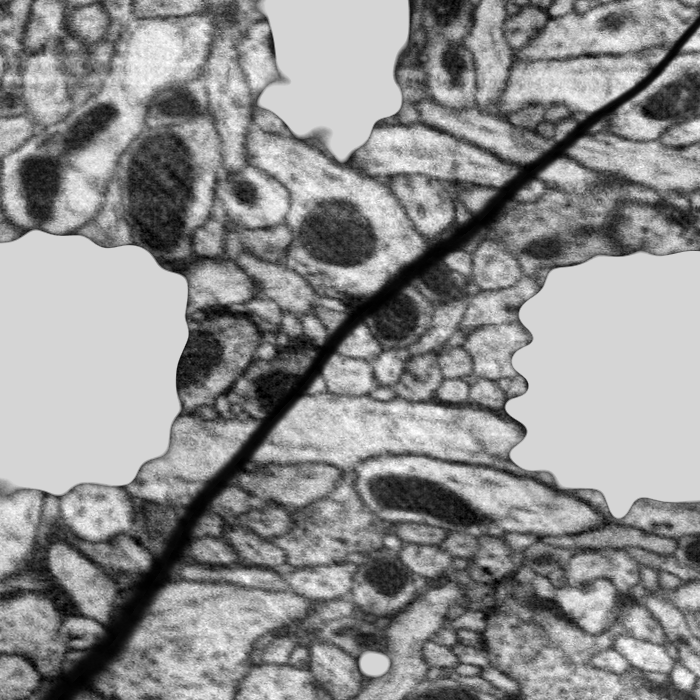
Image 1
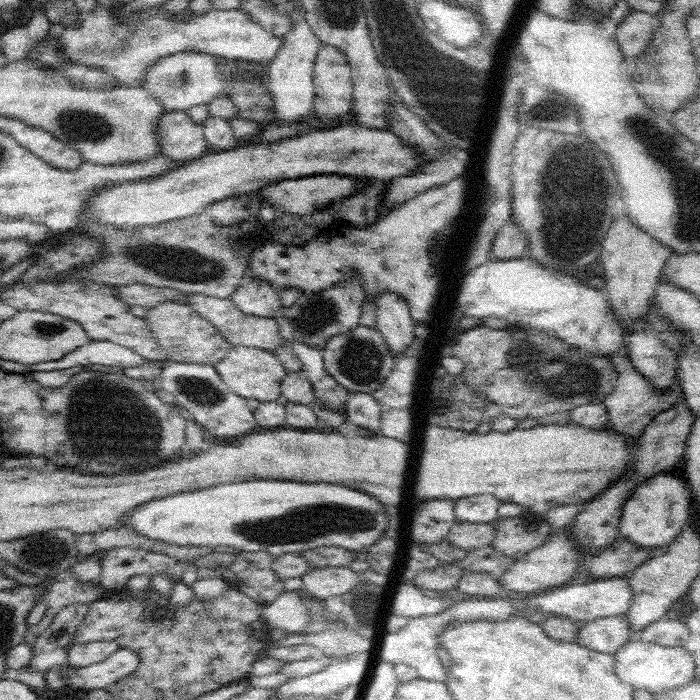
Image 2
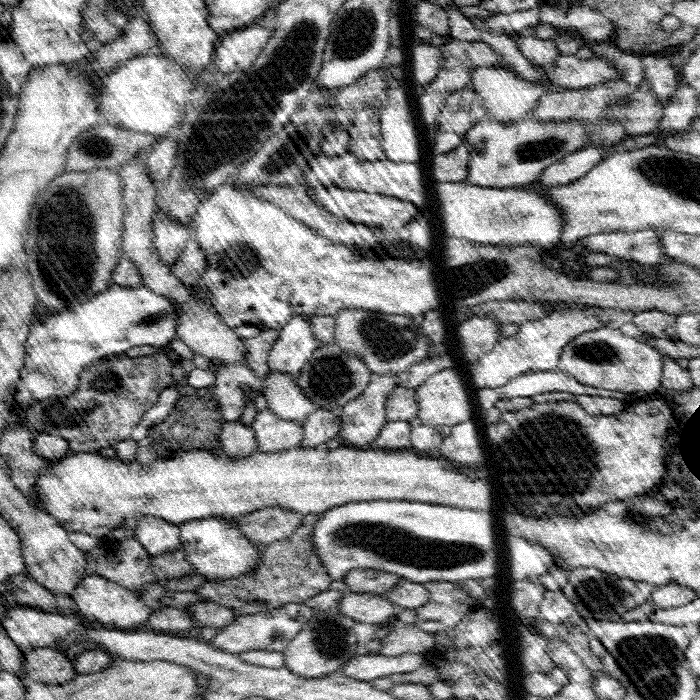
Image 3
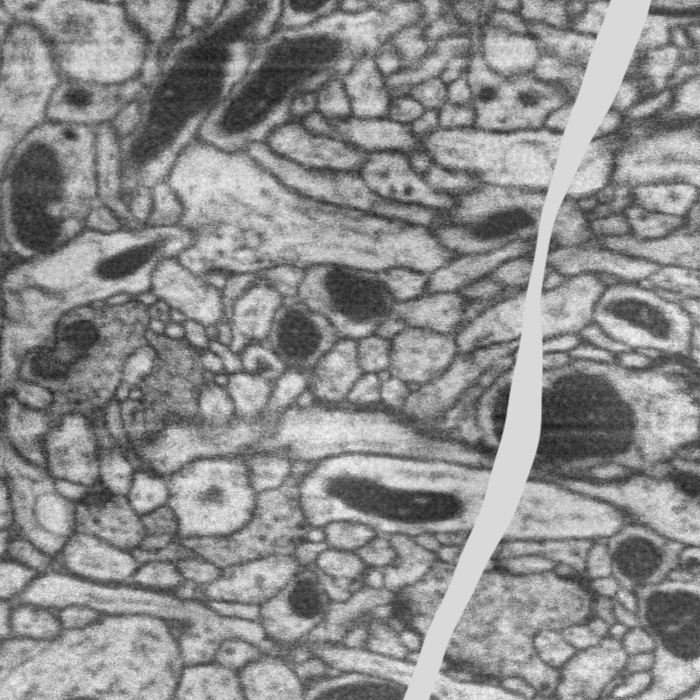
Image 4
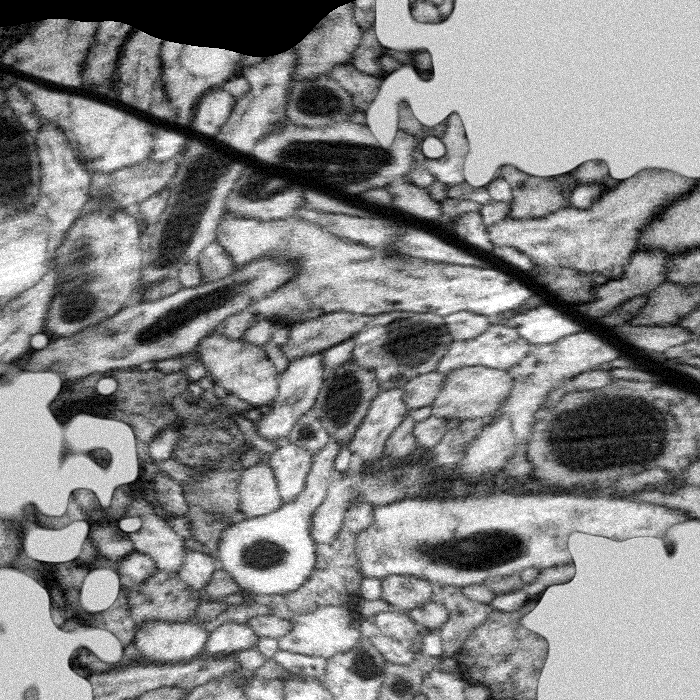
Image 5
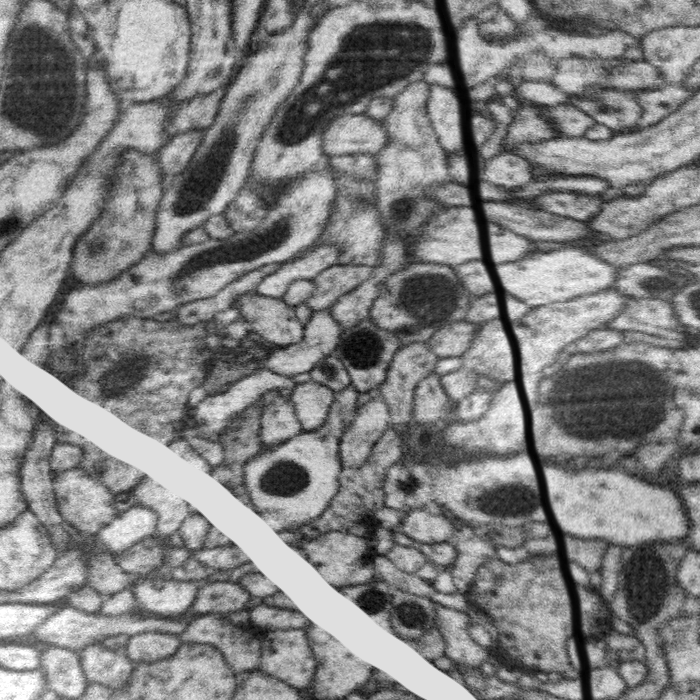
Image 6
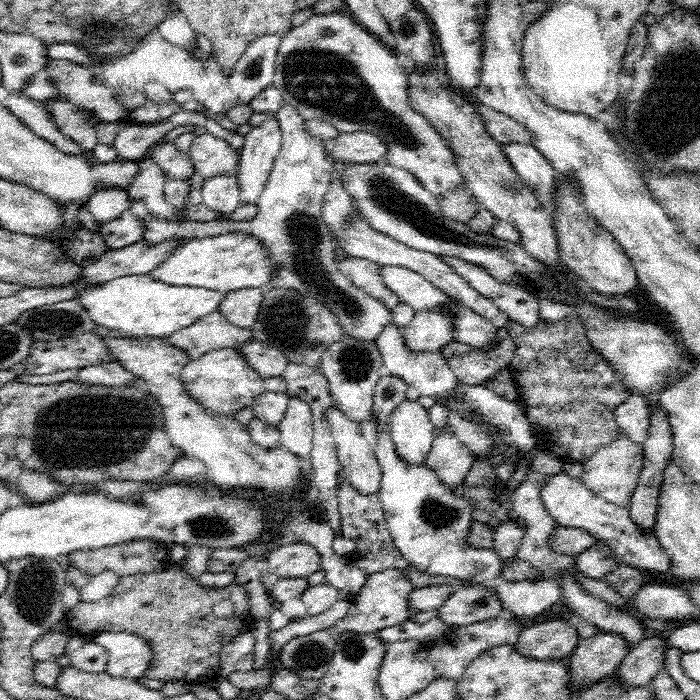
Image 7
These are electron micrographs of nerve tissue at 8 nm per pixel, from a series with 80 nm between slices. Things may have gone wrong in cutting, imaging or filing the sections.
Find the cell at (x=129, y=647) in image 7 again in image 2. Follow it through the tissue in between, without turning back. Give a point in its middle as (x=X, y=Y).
(x=119, y=665)

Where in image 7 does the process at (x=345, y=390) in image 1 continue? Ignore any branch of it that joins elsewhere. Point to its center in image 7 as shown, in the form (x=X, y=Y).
(x=411, y=433)

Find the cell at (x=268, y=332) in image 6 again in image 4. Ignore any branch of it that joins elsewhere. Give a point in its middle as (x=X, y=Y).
(x=194, y=297)

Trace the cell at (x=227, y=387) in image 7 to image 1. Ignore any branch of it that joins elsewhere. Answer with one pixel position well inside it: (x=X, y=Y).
(x=500, y=351)

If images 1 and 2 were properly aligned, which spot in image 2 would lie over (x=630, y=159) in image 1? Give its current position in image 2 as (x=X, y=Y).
(x=110, y=183)

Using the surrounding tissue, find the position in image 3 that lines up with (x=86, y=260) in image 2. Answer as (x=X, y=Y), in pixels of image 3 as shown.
(x=541, y=274)

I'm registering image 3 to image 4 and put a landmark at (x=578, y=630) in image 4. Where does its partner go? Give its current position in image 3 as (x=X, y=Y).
(x=533, y=676)

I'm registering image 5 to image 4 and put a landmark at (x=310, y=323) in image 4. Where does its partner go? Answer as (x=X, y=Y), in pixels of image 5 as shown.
(x=360, y=372)

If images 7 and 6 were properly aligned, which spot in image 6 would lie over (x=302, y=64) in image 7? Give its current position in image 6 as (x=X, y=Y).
(x=402, y=37)

